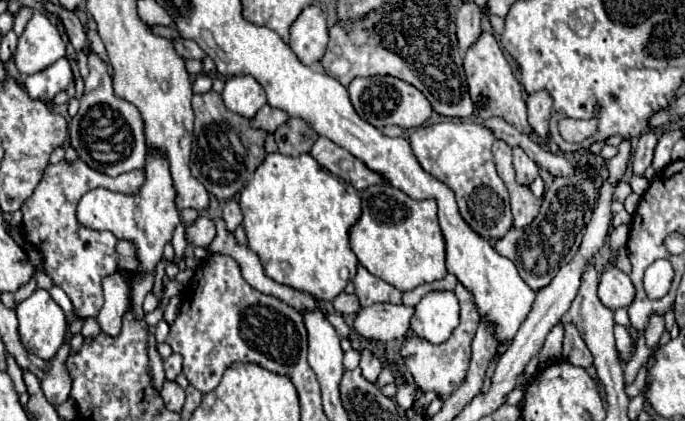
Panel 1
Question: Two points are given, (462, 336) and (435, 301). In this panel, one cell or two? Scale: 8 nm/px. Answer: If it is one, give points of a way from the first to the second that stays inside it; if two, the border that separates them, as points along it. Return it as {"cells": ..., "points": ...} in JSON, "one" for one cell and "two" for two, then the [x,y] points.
{"cells":"two","points":[[416,336],[435,345],[443,344],[450,338],[452,332],[460,325],[460,305],[458,297],[454,292]]}

